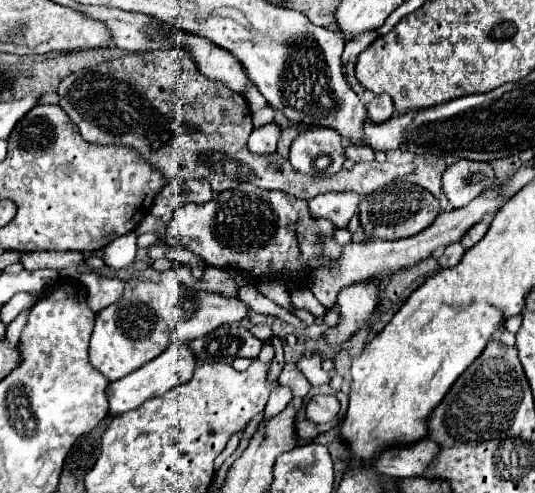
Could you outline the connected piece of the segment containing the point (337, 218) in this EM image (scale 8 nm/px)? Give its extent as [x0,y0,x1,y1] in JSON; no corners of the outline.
[308,192,360,228]

